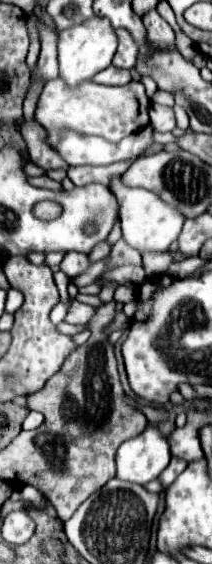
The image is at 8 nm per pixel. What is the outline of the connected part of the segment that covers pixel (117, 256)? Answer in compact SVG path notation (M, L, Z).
M121 238L113 245L105 265L107 265L107 269L115 269L121 265L143 265L143 259L141 259L139 251L125 245L125 241Z

